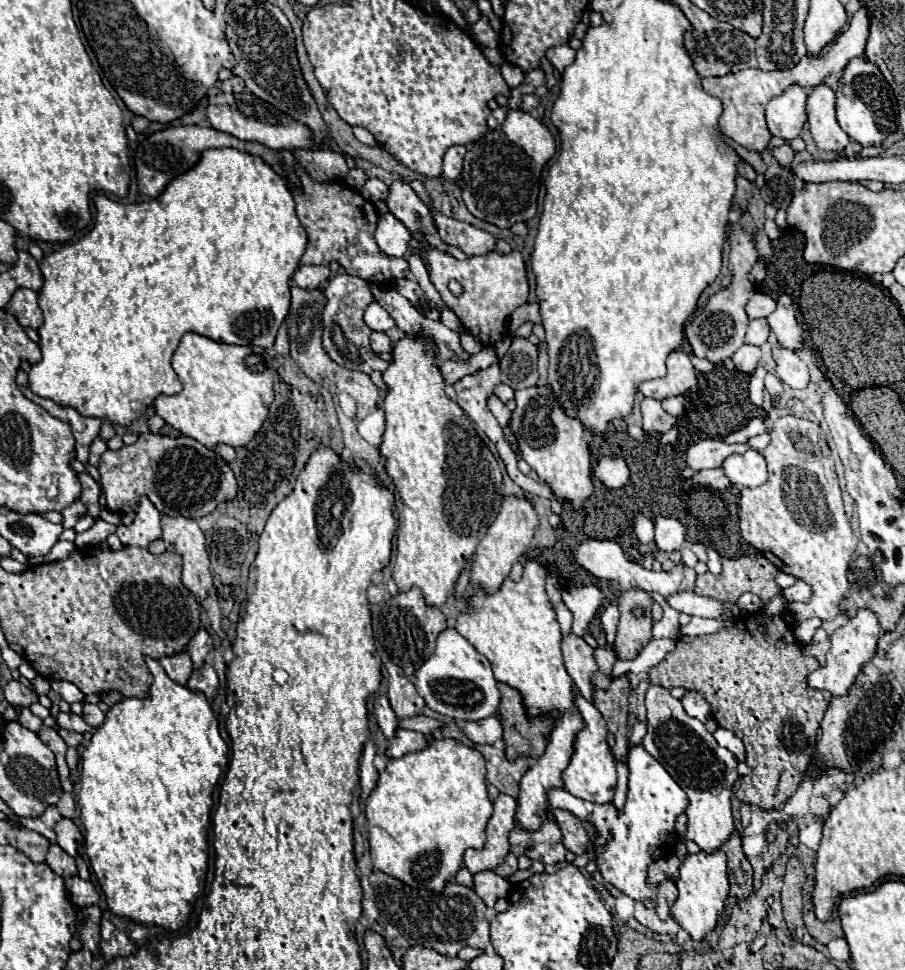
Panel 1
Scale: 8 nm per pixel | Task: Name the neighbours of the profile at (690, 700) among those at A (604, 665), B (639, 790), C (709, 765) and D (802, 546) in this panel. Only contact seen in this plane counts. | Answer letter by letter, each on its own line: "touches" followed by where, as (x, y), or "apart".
A: apart
B: apart
C: touches (688, 713)
D: apart

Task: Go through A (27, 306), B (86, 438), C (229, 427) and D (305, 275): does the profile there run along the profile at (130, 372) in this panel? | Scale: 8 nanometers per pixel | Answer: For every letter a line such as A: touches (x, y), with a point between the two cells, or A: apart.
A: touches (41, 310)
B: touches (64, 404)
C: touches (208, 337)
D: touches (294, 273)

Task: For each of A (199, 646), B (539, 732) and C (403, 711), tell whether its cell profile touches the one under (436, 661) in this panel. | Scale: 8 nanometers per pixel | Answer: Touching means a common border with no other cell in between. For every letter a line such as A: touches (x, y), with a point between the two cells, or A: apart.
A: apart
B: touches (500, 696)
C: touches (418, 692)

